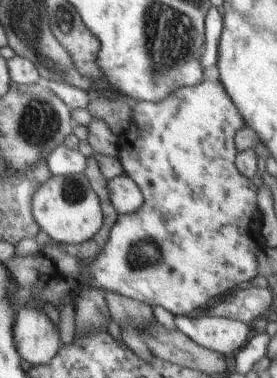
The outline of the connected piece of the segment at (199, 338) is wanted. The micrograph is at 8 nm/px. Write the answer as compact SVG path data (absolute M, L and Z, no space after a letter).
M174 315L174 323L194 343L222 355L244 348L254 333L248 324L222 316Z

